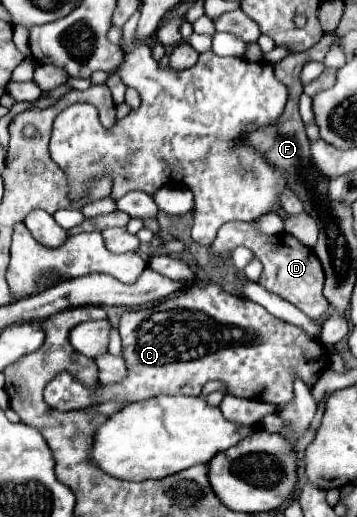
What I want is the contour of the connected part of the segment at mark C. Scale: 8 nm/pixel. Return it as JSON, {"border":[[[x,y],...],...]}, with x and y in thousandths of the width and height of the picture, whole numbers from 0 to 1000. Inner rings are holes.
{"border":[[[431,495],[415,511],[454,534],[521,545],[521,565],[443,592],[342,607],[342,692],[359,712],[342,739],[241,747],[179,716],[140,735],[123,754],[123,774],[140,789],[196,797],[308,774],[409,774],[437,762],[560,766],[583,735],[633,739],[644,762],[672,770],[790,781],[818,770],[829,731],[874,747],[913,716],[908,669],[868,658],[846,634],[762,611],[745,596],[695,576],[661,576],[627,565],[594,545],[555,545],[527,511],[499,495]]]}

